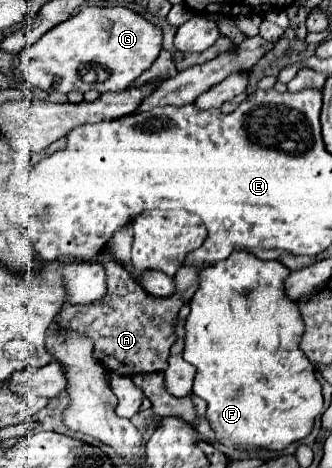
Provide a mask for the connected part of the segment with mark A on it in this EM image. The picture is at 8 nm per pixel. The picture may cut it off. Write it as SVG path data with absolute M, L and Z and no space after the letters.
M104 249L98 255L90 257L90 259L80 259L80 257L72 257L72 255L62 255L58 257L60 263L102 263L106 269L106 285L108 291L102 299L88 303L88 305L80 305L76 309L86 309L76 313L72 319L66 321L66 315L62 315L60 325L62 329L70 329L70 331L86 331L88 337L94 339L94 357L106 365L106 369L114 371L114 373L122 373L122 375L136 375L136 373L158 373L166 369L166 361L170 355L170 347L176 341L176 317L180 307L184 305L184 301L192 299L194 293L198 291L198 277L202 273L202 269L210 267L210 263L200 263L200 265L182 265L182 269L178 269L174 281L178 285L178 297L150 297L150 293L146 293L136 281L134 277L128 273L128 269L124 265L120 265L116 261L116 257Z

